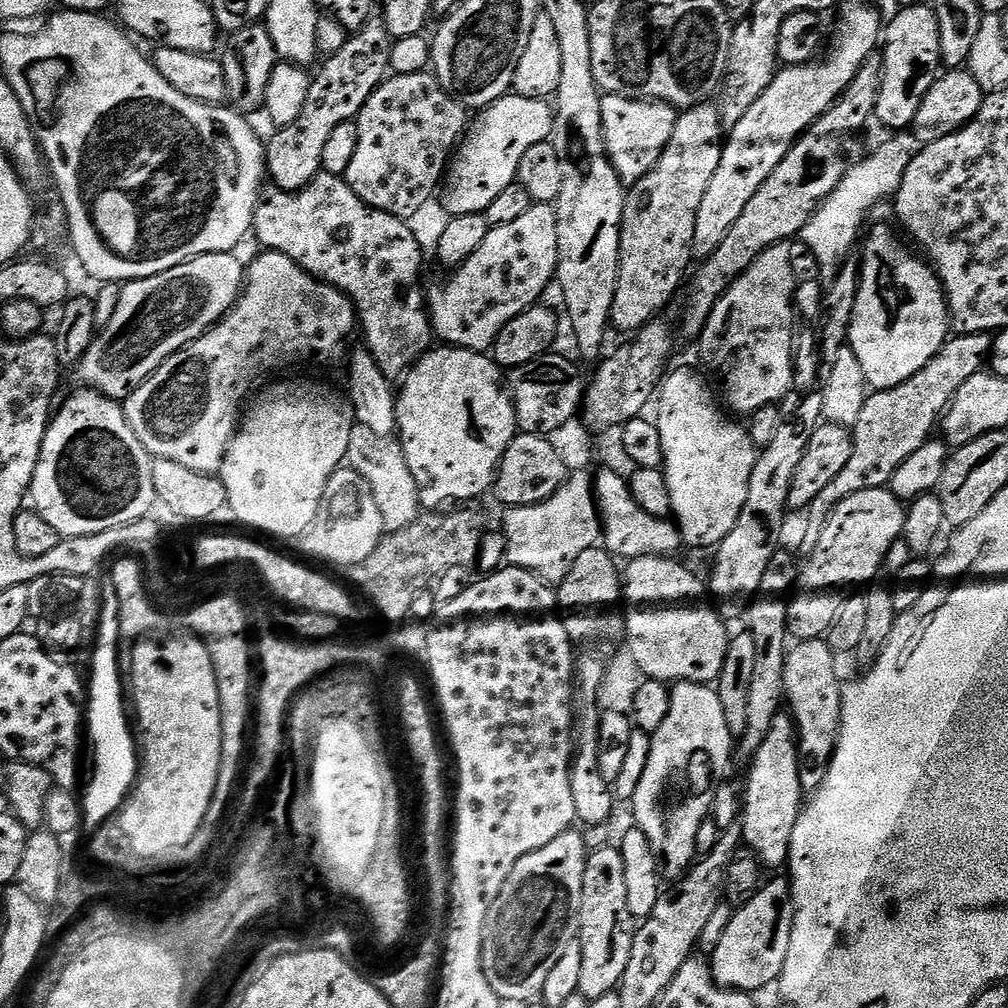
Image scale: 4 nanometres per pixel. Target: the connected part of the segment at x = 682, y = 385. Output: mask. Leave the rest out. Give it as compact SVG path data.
M675 368L665 375L658 389L658 403L655 405L657 408L654 422L662 434L662 471L666 478L666 490L670 490L672 516L680 530L681 541L687 547L689 544L692 548L712 550L722 543L726 534L730 534L730 530L734 530L742 514L742 506L750 490L750 474L756 465L758 449L743 423L735 424L724 417L725 409L718 403L713 389L699 371L696 373L688 368Z

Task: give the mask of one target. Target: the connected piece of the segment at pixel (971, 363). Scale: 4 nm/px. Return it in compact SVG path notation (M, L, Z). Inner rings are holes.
M987 332L969 336L953 335L945 340L943 346L938 350L938 354L934 354L934 358L930 358L930 362L926 362L926 366L922 370L918 370L918 374L914 374L914 378L881 392L873 391L867 397L856 424L851 427L854 454L850 454L850 462L846 462L846 466L838 473L838 478L834 478L834 482L830 482L830 486L826 486L826 490L822 490L822 494L818 494L818 498L814 498L814 502L810 502L810 506L806 509L808 525L804 528L804 541L800 544L804 554L810 554L816 549L816 543L822 534L824 523L832 517L832 511L836 509L838 502L850 498L850 494L854 494L858 490L874 490L885 487L890 482L894 470L898 470L898 466L902 466L902 462L906 462L906 458L910 458L910 454L914 454L914 450L922 450L925 442L935 433L932 431L935 428L937 431L944 413L948 410L948 405L952 403L954 394L958 394L958 390L962 390L962 386L966 386L966 381L969 378L974 378L974 374L978 374L985 367L992 350L992 342L993 337Z

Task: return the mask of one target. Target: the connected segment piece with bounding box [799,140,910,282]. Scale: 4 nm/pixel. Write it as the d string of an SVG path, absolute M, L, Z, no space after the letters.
M888 140L877 152L869 154L865 160L860 160L856 165L849 167L844 173L842 182L822 202L822 206L812 215L810 222L800 231L799 239L804 240L810 255L816 259L820 267L821 281L827 282L836 277L836 273L845 260L853 255L852 247L861 239L860 227L868 216L868 211L879 200L895 197L896 191L902 186L902 178L906 174L906 166L910 159L907 152L896 140Z

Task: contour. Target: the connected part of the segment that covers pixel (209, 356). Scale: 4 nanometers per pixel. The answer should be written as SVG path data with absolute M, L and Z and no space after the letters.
M267 250L259 254L261 256L252 265L247 265L244 287L234 307L209 332L166 358L162 366L133 388L123 401L125 418L152 458L178 462L178 466L186 466L186 470L207 476L219 473L226 450L236 434L238 417L249 399L248 391L263 376L291 364L332 364L335 360L345 359L350 348L348 339L358 328L352 301L329 284L321 284L316 277L286 258L286 254Z

